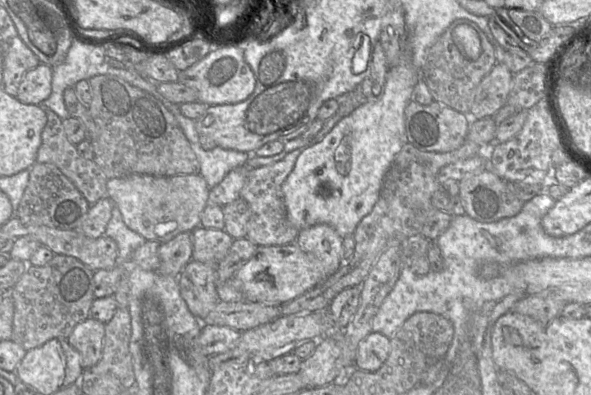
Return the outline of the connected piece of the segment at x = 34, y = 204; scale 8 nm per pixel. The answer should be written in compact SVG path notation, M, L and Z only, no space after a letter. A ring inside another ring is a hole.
M35 163L29 169L29 181L18 206L16 216L26 224L48 226L60 230L79 230L90 204L74 184L55 166Z

